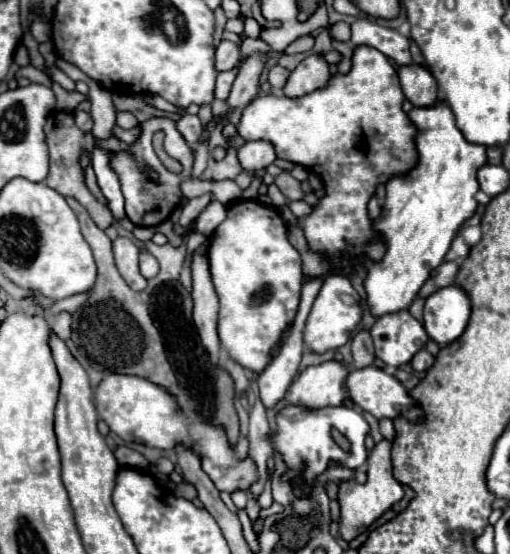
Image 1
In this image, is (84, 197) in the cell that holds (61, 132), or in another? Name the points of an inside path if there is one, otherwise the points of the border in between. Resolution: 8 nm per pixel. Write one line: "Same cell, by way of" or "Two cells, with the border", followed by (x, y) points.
Same cell, by way of (74, 165)

